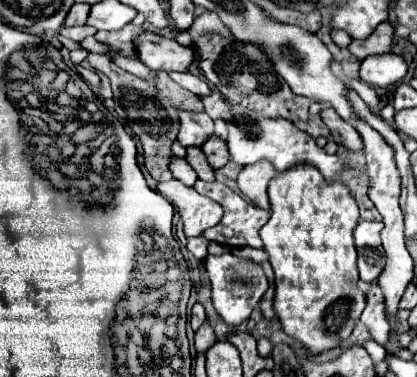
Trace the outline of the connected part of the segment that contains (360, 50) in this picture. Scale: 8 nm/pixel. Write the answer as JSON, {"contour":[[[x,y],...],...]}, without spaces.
{"contour":[[[385,21],[377,27],[377,31],[367,37],[365,41],[351,41],[349,45],[349,51],[359,57],[361,61],[365,57],[371,57],[371,55],[383,55],[383,53],[389,53],[391,51],[391,43],[393,43],[393,33],[395,33],[395,27]]]}

